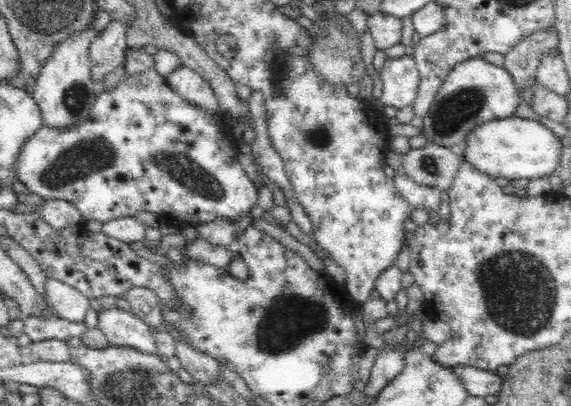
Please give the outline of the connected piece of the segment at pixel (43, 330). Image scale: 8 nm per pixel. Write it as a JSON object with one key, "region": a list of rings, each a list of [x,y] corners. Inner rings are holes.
{"region":[[[21,314],[23,332],[32,342],[41,342],[45,339],[68,340],[68,338],[82,337],[87,331],[85,323],[73,323],[58,316],[49,319],[31,317]]]}

